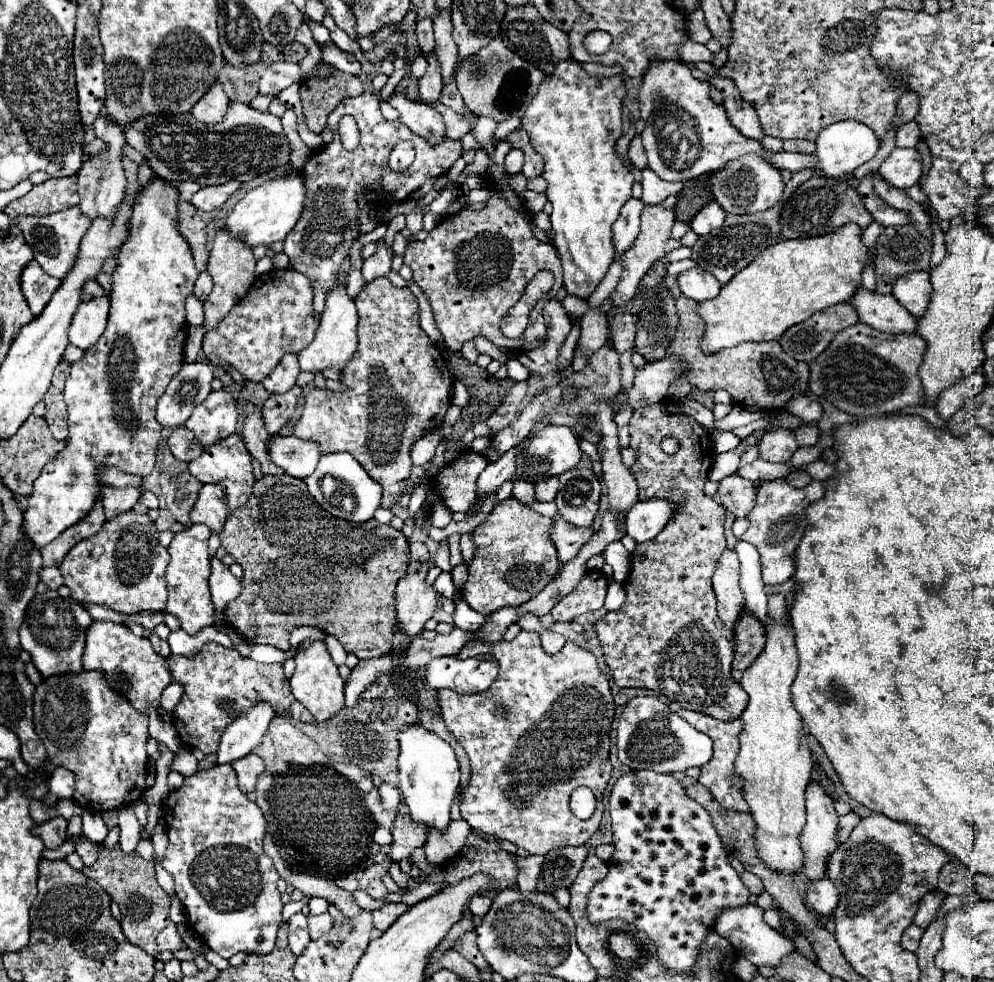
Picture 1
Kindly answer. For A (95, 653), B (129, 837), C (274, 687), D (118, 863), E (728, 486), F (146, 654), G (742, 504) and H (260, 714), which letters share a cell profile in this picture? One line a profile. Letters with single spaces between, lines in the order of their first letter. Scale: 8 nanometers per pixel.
A F
B
C
D
E G
H

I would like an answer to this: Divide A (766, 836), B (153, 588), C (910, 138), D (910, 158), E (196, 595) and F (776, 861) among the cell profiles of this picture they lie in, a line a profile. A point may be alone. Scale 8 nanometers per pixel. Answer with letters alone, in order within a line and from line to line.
A F
B
C
D
E

